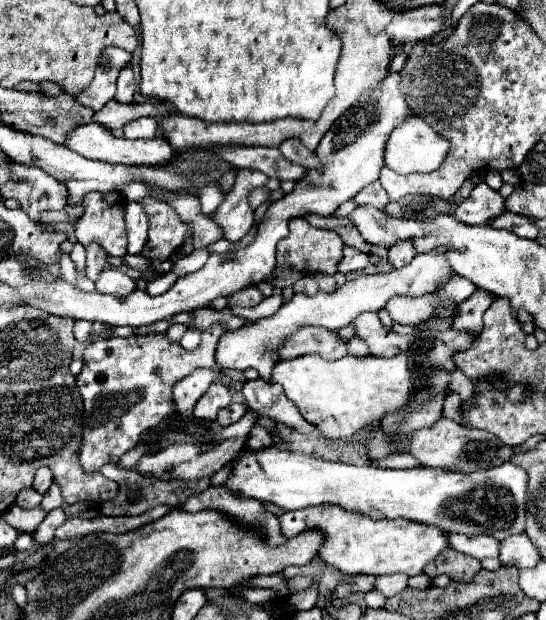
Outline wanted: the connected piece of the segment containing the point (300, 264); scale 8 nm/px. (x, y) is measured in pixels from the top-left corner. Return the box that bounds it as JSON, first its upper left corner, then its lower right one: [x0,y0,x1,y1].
[277,218,343,274]

